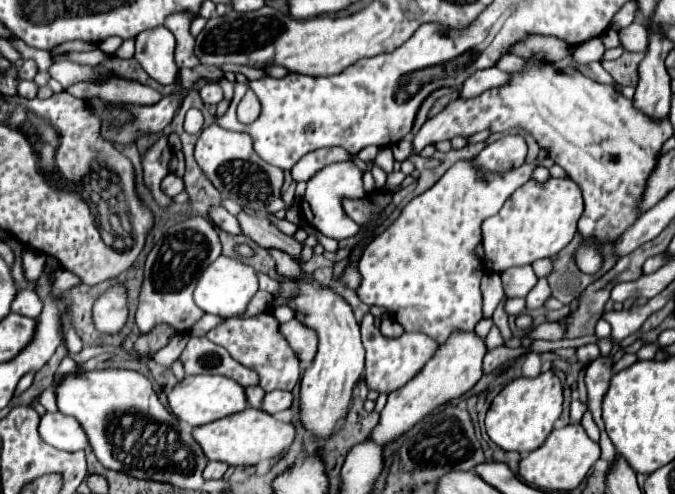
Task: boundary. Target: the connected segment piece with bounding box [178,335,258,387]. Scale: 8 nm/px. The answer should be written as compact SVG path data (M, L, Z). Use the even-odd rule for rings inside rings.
M190 337L186 349L178 357L184 365L186 375L224 375L236 379L242 387L256 387L258 373L234 361L226 349L216 343L210 343L206 337Z

